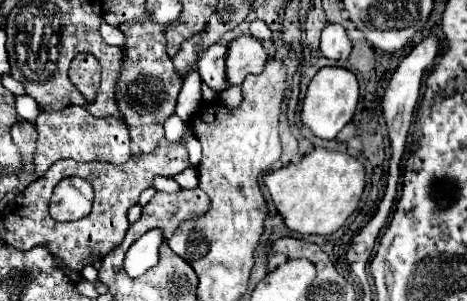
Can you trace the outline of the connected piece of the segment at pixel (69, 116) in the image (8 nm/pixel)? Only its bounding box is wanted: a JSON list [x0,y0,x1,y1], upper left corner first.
[34,106,130,176]

